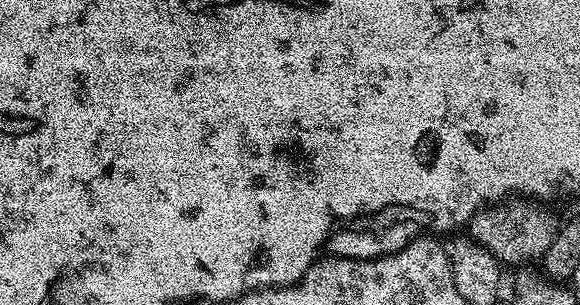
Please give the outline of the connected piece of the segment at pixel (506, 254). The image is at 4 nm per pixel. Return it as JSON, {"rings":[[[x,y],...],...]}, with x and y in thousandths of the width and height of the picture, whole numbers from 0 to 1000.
{"rings":[[[879,656],[871,669],[852,669],[843,682],[833,682],[810,718],[807,731],[809,777],[816,780],[824,803],[833,807],[852,849],[867,875],[900,872],[905,859],[926,862],[945,826],[945,800],[962,767],[966,738],[964,718],[955,718],[941,689],[933,689],[928,675],[912,675],[907,656]]]}

